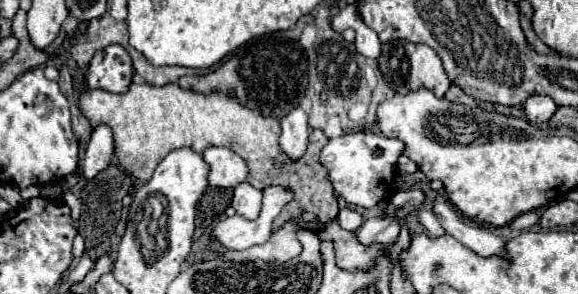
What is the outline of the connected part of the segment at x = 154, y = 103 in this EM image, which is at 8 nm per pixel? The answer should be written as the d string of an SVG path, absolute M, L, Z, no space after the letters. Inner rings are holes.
M132 83L130 89L120 95L104 89L86 89L80 93L80 111L92 127L108 125L112 129L114 151L120 165L142 183L150 181L156 165L178 147L190 147L202 153L208 145L220 145L248 161L250 175L246 181L252 187L260 191L270 183L290 183L290 187L294 187L294 199L282 209L282 215L274 221L274 229L284 221L298 217L300 211L312 211L320 223L338 215L334 189L326 179L326 169L318 161L322 147L328 143L328 137L320 129L312 129L306 155L298 159L298 163L282 163L282 149L278 147L280 123L258 115L258 111L246 111L246 107L242 107L238 99L230 99L230 95L202 95L196 91L184 91L176 83L164 87Z

